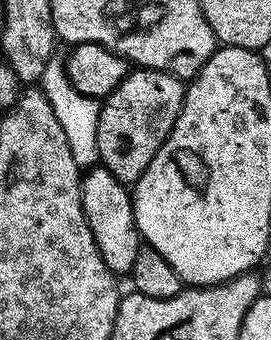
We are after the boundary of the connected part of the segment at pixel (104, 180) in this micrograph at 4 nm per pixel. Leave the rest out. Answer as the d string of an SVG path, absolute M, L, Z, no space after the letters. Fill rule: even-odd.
M91 167L83 172L80 195L84 219L88 219L92 239L96 239L100 259L104 259L104 263L115 275L128 275L132 271L132 263L136 263L136 255L144 247L136 227L131 190L120 184L116 175L112 175L106 169Z

